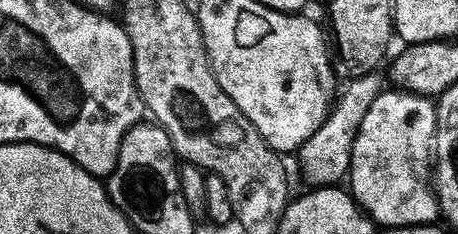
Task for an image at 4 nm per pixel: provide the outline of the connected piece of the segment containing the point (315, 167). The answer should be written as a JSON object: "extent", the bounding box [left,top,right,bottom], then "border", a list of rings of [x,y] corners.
{"extent":[300,71,383,186],"border":[[[380,71],[368,72],[354,80],[344,81],[345,88],[336,93],[335,99],[330,107],[327,118],[307,142],[303,142],[300,153],[318,154],[318,162],[305,162],[301,168],[309,175],[310,185],[313,186],[337,186],[348,177],[351,166],[351,146],[355,146],[355,134],[359,134],[359,126],[363,122],[363,117],[367,115],[367,110],[371,107],[371,102],[379,98],[383,91]]]}

